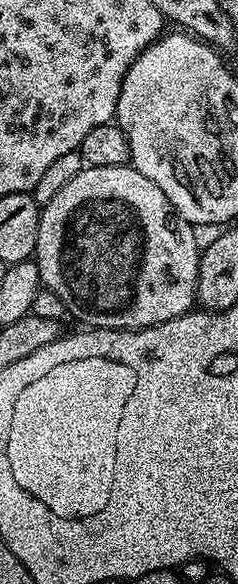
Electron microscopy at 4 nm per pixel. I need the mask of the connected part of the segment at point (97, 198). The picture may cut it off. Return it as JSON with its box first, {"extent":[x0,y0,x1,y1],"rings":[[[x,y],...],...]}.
{"extent":[35,165,202,330],"rings":[[[132,165],[85,166],[79,172],[79,176],[75,176],[75,180],[70,180],[65,187],[59,188],[59,192],[55,192],[55,196],[51,196],[49,203],[41,207],[35,261],[39,268],[42,287],[55,292],[55,296],[59,296],[59,300],[63,300],[70,311],[78,310],[78,320],[85,322],[81,324],[99,330],[142,330],[158,326],[167,320],[175,320],[194,309],[197,300],[197,273],[202,252],[202,247],[197,246],[196,233],[198,234],[198,231],[193,223],[178,216],[177,211],[167,200],[167,196],[163,196],[163,188],[159,188],[159,184],[147,180],[147,176],[134,170]]]}

